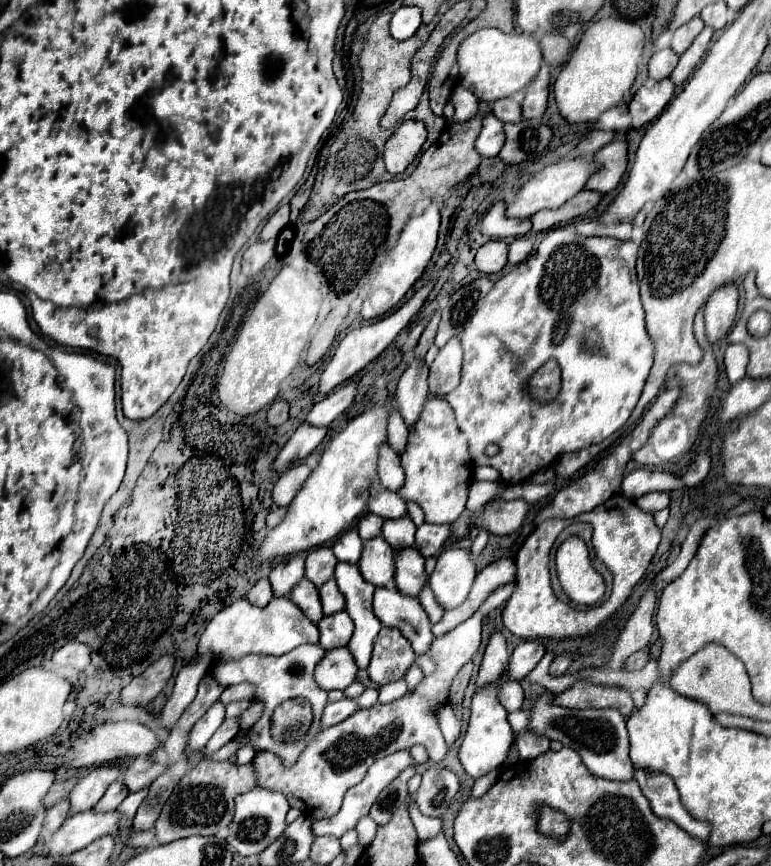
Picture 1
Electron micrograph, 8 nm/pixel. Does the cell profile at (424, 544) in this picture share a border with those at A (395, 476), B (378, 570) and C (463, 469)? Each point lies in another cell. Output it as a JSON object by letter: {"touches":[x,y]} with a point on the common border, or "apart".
{"A":"apart","B":"apart","C":{"touches":[437,523]}}

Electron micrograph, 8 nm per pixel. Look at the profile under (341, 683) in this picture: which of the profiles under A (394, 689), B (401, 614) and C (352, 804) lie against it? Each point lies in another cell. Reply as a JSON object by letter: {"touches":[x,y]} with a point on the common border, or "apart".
{"A":"apart","B":"apart","C":"apart"}

